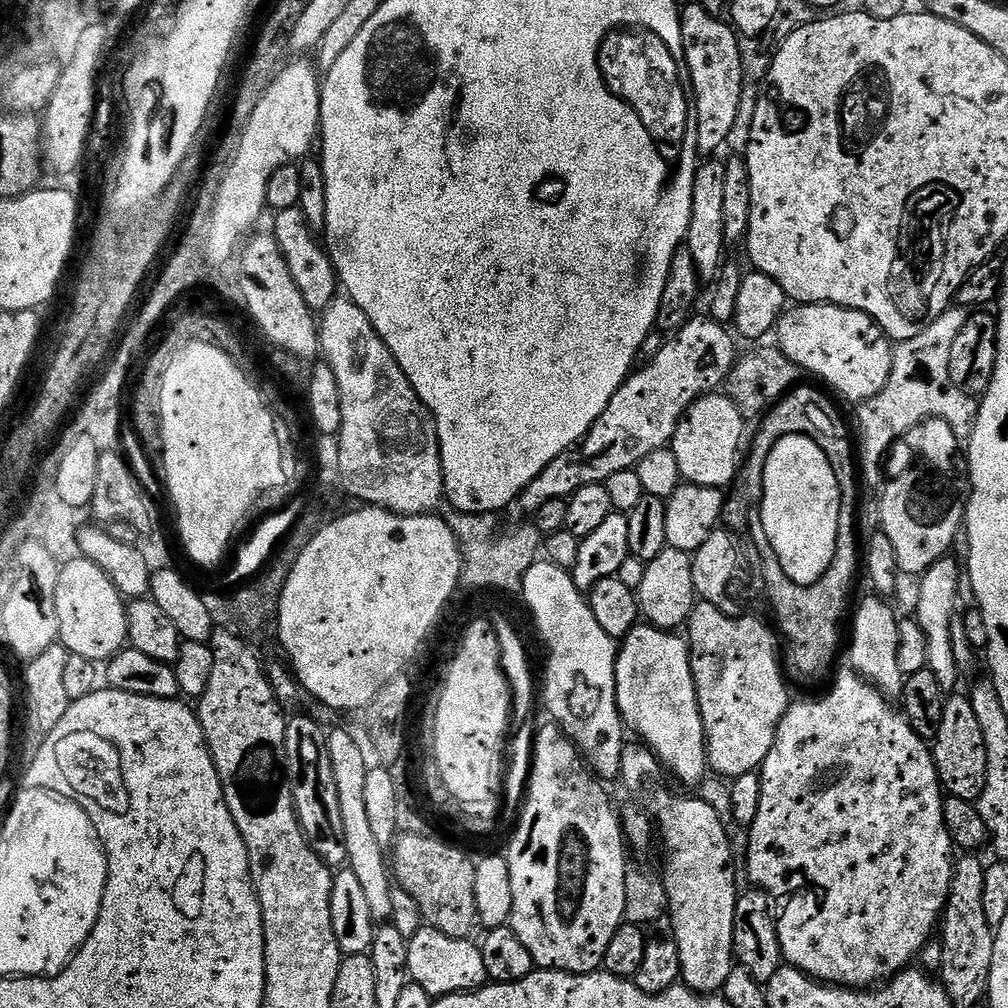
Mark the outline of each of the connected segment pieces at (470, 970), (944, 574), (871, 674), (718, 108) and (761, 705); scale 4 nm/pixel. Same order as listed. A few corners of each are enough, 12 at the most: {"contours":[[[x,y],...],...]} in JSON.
{"contours":[[[423,927],[408,974],[433,998],[489,983],[480,944]],[[945,558],[919,577],[914,619],[944,694],[962,679],[952,616],[962,568]],[[875,594],[852,616],[851,671],[900,698],[900,620]],[[697,2],[680,8],[694,144],[725,147],[746,71],[741,37]],[[688,615],[707,767],[751,774],[790,707],[777,637]]]}

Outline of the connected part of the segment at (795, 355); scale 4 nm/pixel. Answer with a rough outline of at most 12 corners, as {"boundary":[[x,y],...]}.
{"boundary":[[801,304],[774,340],[838,395],[874,398],[893,341],[869,316]]}

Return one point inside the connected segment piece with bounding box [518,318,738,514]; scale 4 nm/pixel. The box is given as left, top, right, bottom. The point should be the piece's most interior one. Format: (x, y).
(643, 415)

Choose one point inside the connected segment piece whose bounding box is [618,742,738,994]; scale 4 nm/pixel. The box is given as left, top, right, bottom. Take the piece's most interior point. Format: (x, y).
(699, 882)

